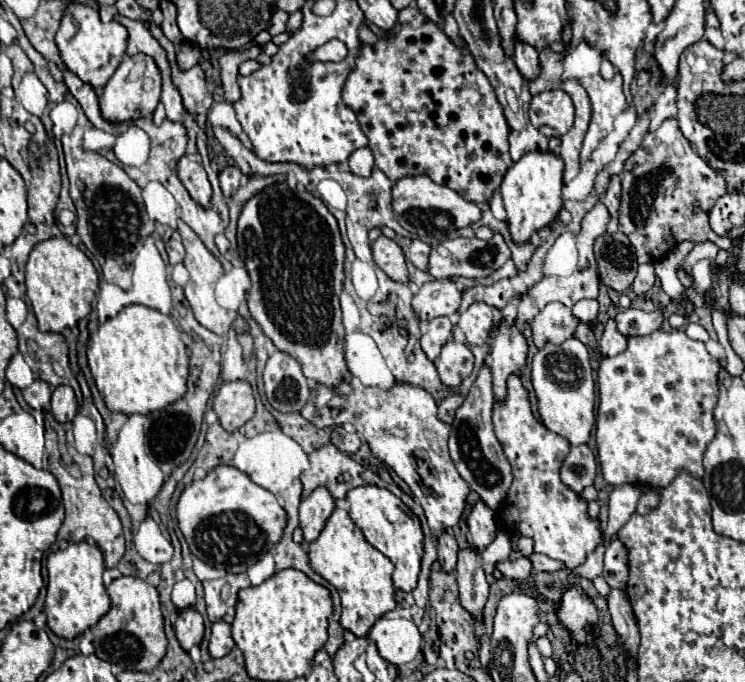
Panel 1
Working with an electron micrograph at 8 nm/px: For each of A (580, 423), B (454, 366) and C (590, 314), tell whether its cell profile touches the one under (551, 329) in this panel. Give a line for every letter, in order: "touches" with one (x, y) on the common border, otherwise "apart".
A: touches (556, 344)
B: apart
C: touches (574, 314)

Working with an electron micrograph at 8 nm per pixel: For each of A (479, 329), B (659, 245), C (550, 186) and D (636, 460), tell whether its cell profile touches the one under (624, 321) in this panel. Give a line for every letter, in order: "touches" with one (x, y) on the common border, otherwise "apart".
A: apart
B: apart
C: apart
D: touches (645, 333)

